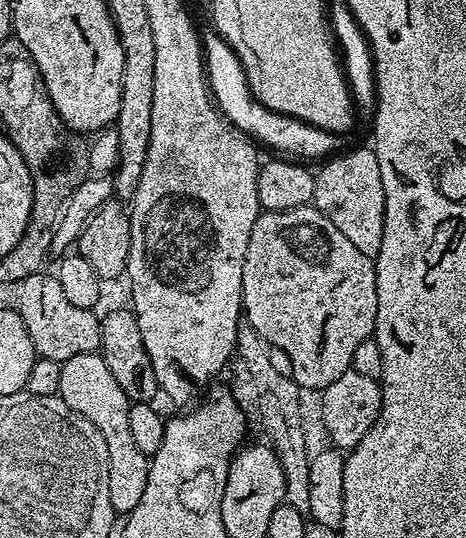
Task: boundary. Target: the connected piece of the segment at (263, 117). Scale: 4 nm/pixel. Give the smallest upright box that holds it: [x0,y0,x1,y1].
[202,30,346,160]

